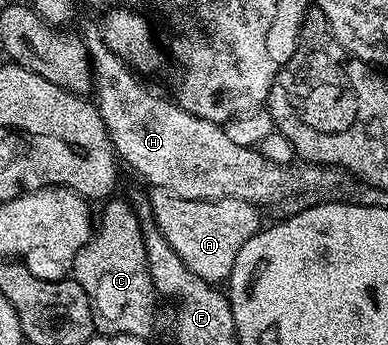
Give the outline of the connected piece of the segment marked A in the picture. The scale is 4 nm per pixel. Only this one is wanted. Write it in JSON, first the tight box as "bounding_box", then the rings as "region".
{"bounding_box":[148,190,263,283],"region":[[[153,190],[148,200],[157,230],[163,232],[167,244],[175,248],[179,260],[183,260],[183,264],[205,282],[228,283],[239,248],[243,248],[243,244],[247,244],[247,240],[251,240],[251,236],[255,236],[263,226],[261,214],[257,211],[260,209],[247,200],[183,200],[171,196],[166,190]]]}

